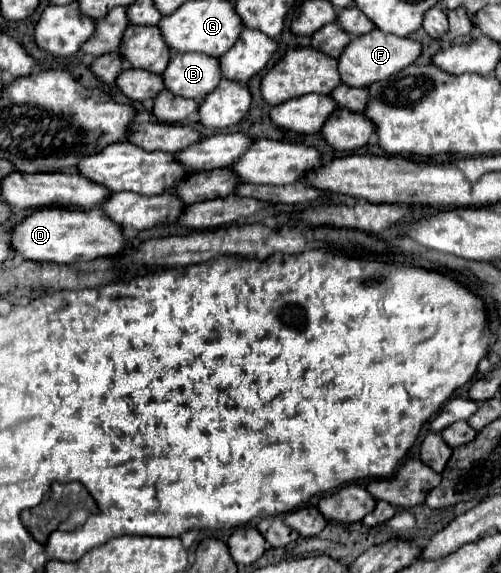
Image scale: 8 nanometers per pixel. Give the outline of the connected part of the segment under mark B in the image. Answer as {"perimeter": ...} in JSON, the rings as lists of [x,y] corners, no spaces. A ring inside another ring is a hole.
{"perimeter":[[[174,54],[168,62],[168,68],[162,72],[164,88],[180,98],[192,98],[200,102],[208,92],[212,92],[220,82],[220,66],[216,58],[208,58],[206,54]]]}

